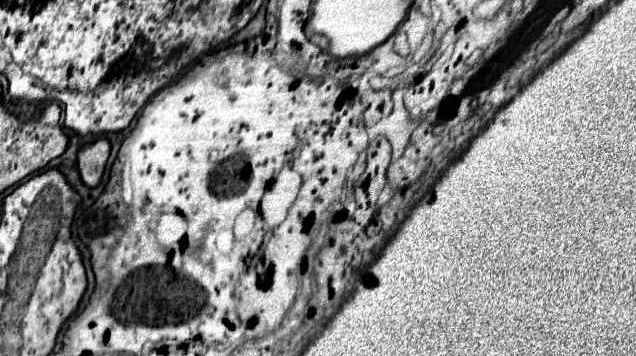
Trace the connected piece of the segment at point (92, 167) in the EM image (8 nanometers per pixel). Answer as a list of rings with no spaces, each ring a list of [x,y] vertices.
[[[98,138],[96,142],[78,148],[78,172],[88,188],[100,184],[108,156],[110,156],[110,142],[106,138]]]

